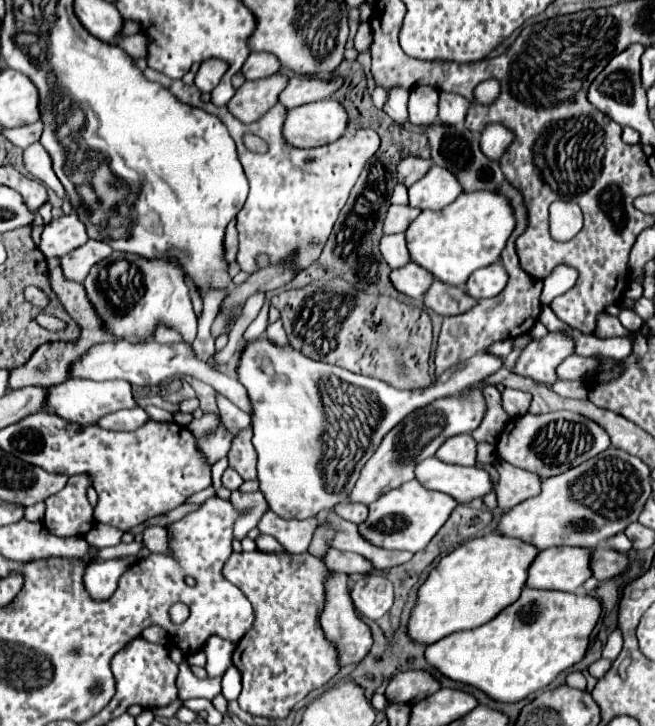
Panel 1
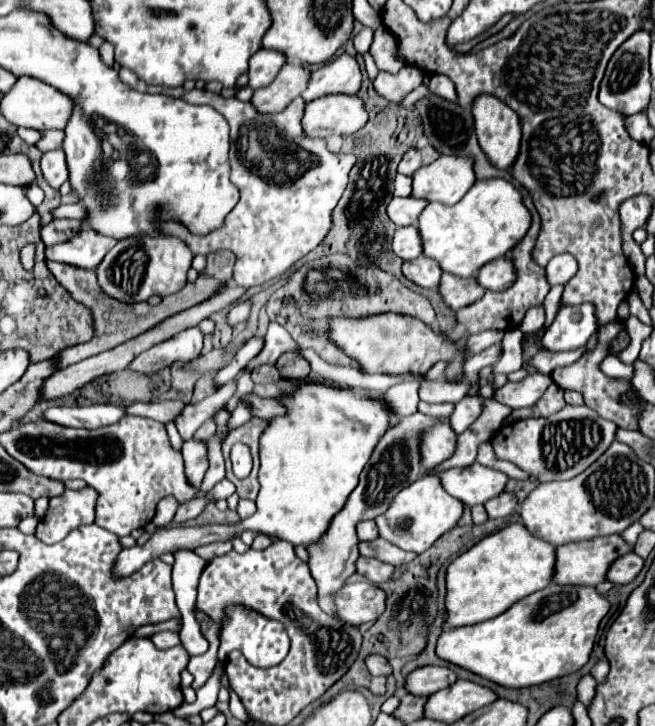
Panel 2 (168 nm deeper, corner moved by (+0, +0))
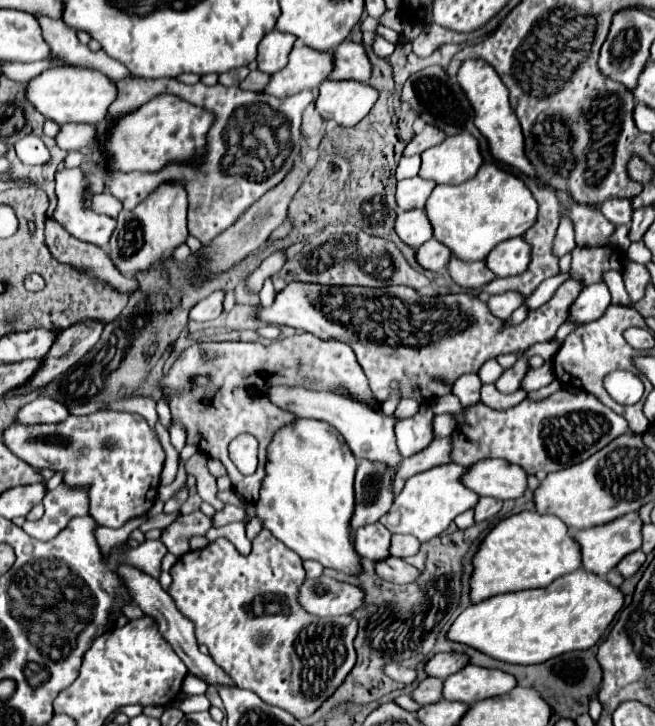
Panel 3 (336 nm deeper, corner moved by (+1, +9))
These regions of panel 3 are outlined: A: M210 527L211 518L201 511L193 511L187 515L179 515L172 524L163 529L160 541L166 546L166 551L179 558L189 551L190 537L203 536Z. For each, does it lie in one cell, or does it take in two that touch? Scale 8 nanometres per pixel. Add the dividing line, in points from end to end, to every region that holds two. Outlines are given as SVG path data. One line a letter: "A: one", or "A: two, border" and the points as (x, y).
A: one

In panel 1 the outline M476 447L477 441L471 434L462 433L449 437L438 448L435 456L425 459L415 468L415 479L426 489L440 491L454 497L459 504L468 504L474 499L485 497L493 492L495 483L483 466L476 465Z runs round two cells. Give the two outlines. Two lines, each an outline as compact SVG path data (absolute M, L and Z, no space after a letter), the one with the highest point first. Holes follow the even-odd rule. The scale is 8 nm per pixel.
M462 433L446 439L435 453L436 458L443 463L453 465L475 466L477 441L471 434Z
M436 456L420 462L415 468L415 479L426 489L454 497L459 504L483 498L495 488L495 483L483 466L443 463Z

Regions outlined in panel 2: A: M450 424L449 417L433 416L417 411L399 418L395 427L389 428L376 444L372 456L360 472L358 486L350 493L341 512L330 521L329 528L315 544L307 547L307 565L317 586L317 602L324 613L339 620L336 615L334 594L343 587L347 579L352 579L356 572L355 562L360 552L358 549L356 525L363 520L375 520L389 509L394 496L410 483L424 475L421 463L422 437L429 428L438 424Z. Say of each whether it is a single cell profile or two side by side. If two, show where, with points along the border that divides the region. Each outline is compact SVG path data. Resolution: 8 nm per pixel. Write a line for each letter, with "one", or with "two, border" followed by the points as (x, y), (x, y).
A: one

